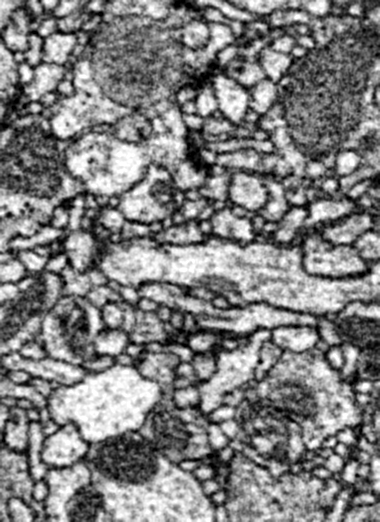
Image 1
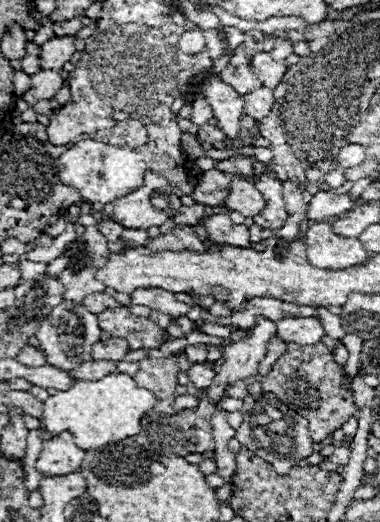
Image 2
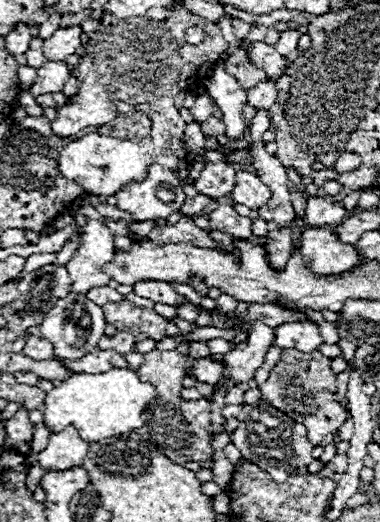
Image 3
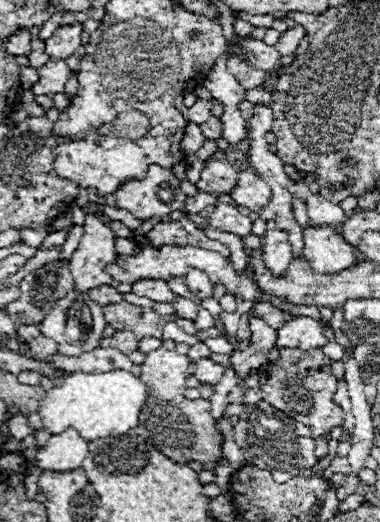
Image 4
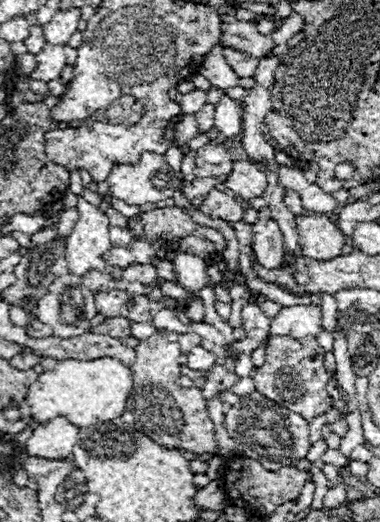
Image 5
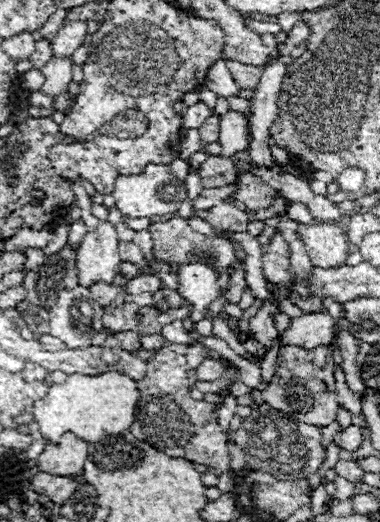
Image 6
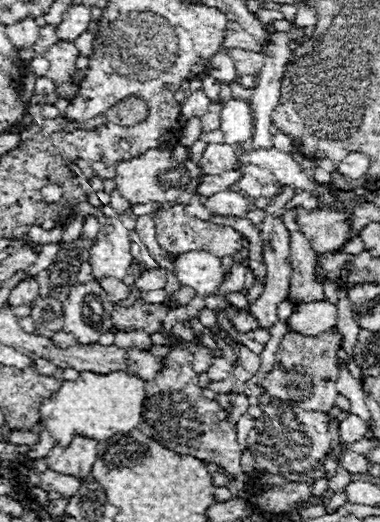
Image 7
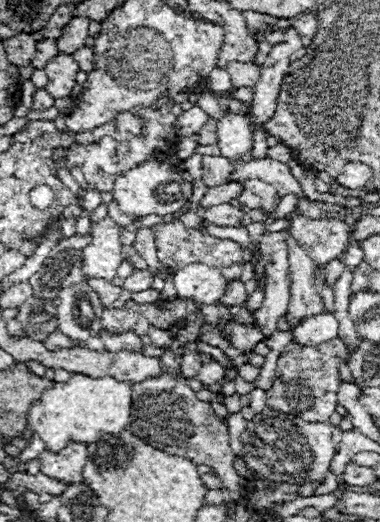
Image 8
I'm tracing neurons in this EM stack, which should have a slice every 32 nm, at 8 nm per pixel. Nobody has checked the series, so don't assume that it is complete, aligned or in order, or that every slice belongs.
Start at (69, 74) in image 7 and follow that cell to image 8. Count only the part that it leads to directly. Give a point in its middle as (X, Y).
(62, 73)

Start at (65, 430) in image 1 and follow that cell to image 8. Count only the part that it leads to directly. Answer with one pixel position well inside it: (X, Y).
(68, 467)

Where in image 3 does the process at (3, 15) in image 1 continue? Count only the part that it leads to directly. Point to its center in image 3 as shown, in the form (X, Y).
(16, 1)

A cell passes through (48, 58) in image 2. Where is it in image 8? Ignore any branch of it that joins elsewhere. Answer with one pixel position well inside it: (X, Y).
(74, 36)

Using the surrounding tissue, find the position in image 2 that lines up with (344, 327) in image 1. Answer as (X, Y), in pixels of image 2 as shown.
(348, 320)

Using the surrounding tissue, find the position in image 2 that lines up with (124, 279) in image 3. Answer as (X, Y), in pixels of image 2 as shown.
(120, 286)

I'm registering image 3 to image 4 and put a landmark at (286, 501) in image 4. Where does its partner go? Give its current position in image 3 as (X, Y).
(286, 501)

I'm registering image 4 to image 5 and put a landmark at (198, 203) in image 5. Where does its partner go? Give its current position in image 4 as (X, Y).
(205, 215)

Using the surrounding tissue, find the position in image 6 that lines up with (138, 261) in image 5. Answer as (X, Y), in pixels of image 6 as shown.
(145, 274)

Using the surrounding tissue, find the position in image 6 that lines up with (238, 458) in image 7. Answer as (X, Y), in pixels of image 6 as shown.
(229, 459)

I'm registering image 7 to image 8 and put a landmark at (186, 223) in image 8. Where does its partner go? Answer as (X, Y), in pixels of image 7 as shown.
(187, 210)

